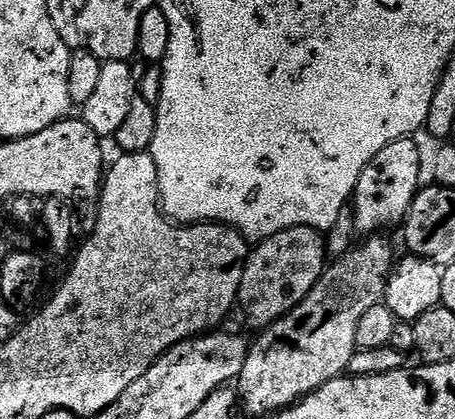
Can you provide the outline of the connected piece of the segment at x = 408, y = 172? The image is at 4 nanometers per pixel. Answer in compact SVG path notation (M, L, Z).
M414 137L402 138L377 152L373 160L361 172L353 195L355 233L359 236L375 236L382 226L398 227L406 219L416 194L421 189L419 182L419 146Z

